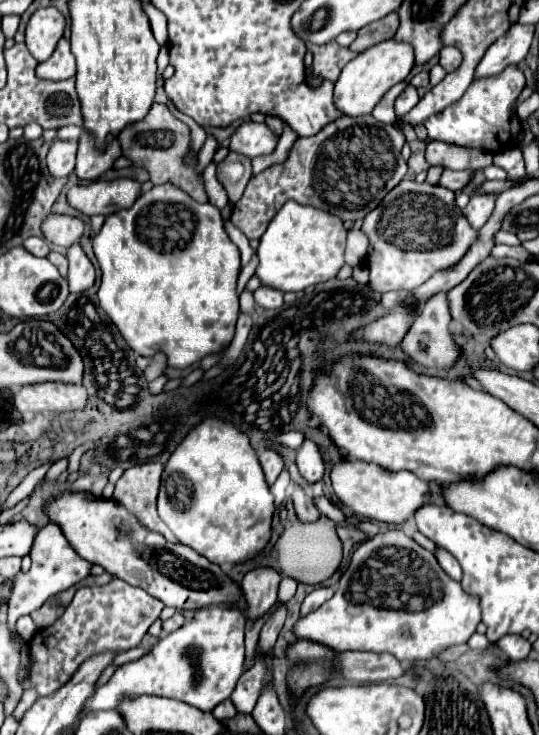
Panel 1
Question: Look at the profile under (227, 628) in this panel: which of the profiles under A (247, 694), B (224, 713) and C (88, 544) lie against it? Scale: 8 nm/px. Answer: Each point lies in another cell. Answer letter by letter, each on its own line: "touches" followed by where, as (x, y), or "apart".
A: touches (235, 684)
B: touches (219, 703)
C: touches (205, 607)

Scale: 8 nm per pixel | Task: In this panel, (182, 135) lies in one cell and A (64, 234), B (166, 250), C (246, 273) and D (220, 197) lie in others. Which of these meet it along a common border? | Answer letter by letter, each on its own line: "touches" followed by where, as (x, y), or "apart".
A: apart
B: touches (183, 191)
C: apart
D: touches (204, 188)

